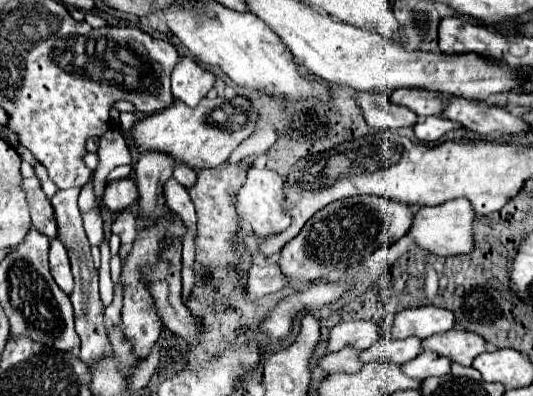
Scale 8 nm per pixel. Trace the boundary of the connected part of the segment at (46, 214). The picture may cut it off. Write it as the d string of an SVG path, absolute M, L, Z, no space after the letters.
M34 176L32 180L24 180L24 190L26 190L34 230L46 234L48 238L56 238L58 228L56 228L56 222L54 222L54 210L50 206L50 200L42 192L38 176Z

